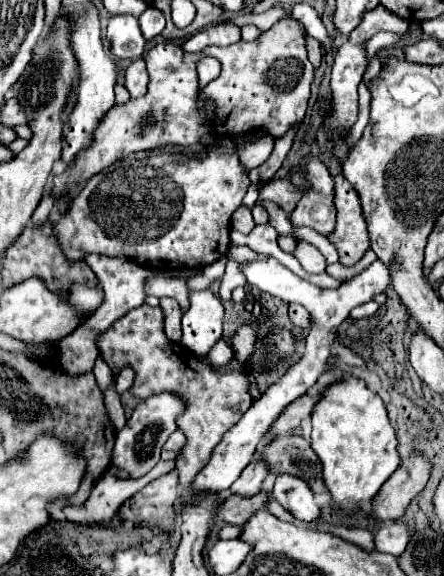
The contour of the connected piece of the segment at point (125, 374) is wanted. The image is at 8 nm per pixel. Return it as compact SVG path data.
M125 367L121 370L116 378L116 390L119 395L121 395L124 390L129 390L131 388L134 375L135 372L129 367Z

